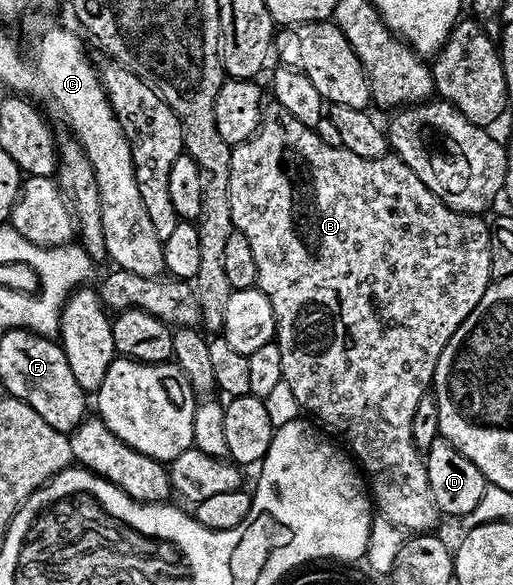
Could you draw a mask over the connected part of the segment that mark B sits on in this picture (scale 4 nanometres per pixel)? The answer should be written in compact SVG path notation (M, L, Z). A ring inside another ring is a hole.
M275 101L262 110L257 134L233 147L229 200L233 226L243 233L243 237L247 237L255 257L257 287L269 298L275 313L275 342L283 357L283 382L289 386L291 393L295 393L298 408L302 412L310 411L305 413L318 424L326 423L335 434L342 435L349 442L348 450L367 480L376 514L405 533L425 533L436 528L433 526L439 520L439 512L429 492L422 452L413 443L411 421L415 421L415 408L419 406L419 401L430 390L439 353L443 353L447 341L451 341L451 333L459 329L467 313L479 305L491 282L489 223L481 220L482 216L477 213L452 211L443 200L435 197L435 193L431 193L431 189L427 189L427 185L423 185L423 181L419 181L417 174L402 161L400 155L386 153L378 159L368 159L351 153L343 146L327 145L314 128L303 125L303 121L295 121L295 117L291 117L291 113Z

